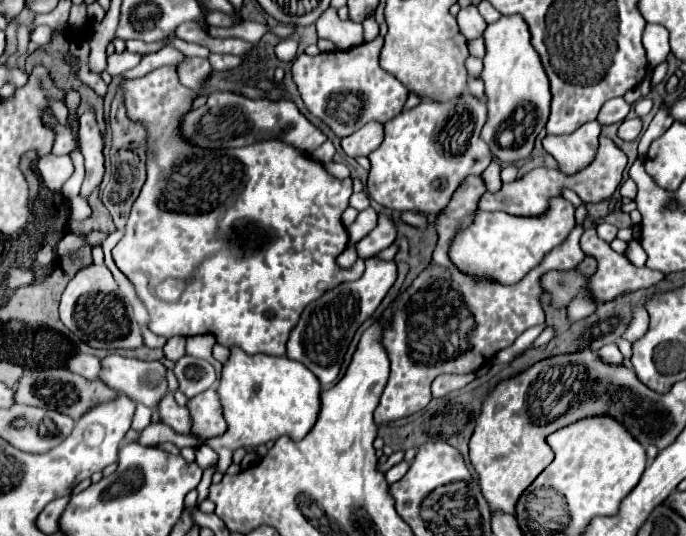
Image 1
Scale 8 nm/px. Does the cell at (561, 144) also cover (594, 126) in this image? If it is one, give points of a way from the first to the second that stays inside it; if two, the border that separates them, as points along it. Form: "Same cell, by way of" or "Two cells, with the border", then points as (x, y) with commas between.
Same cell, by way of (564, 151), (585, 138)

